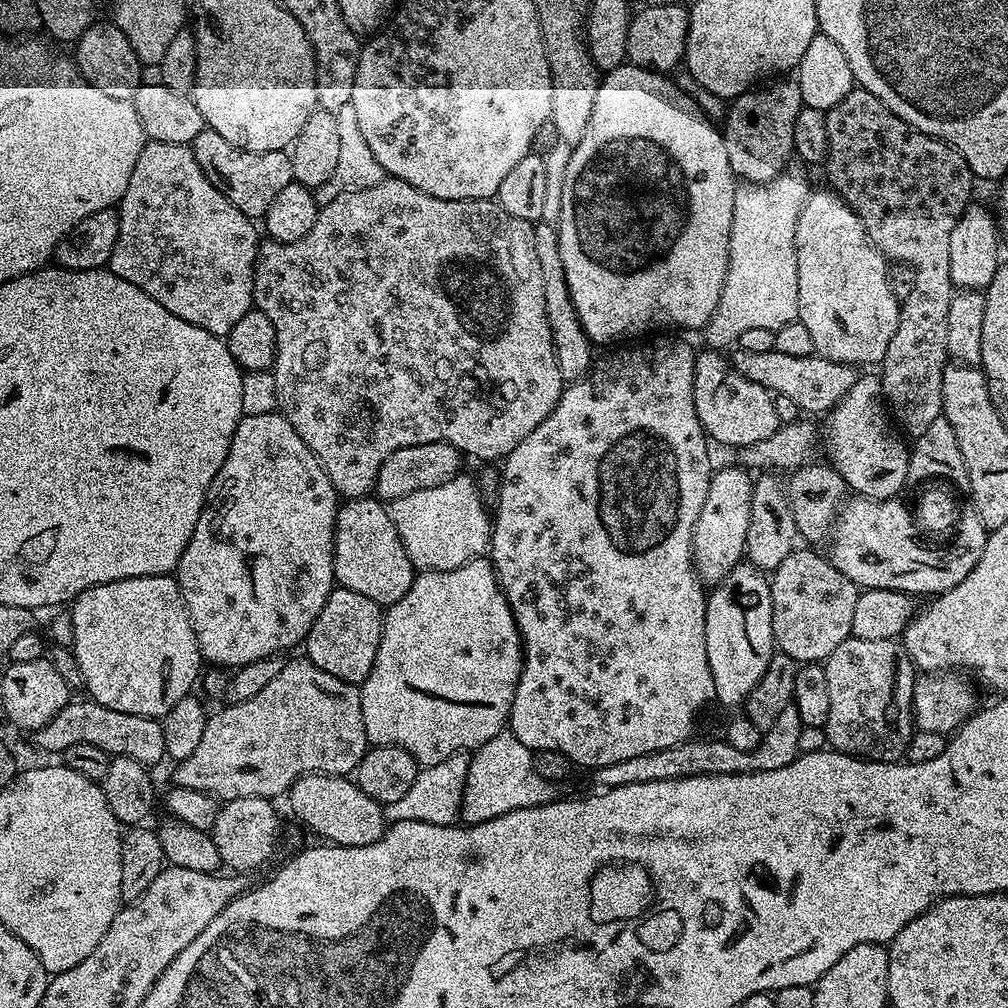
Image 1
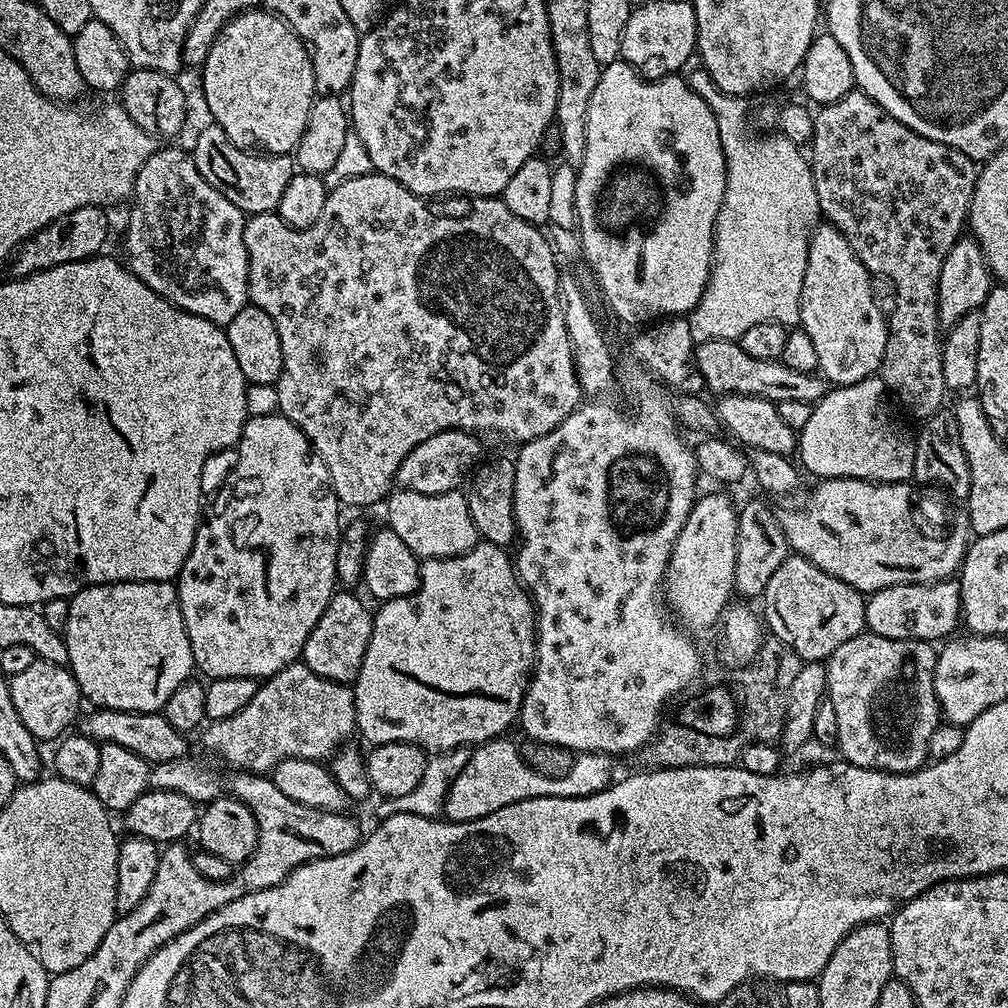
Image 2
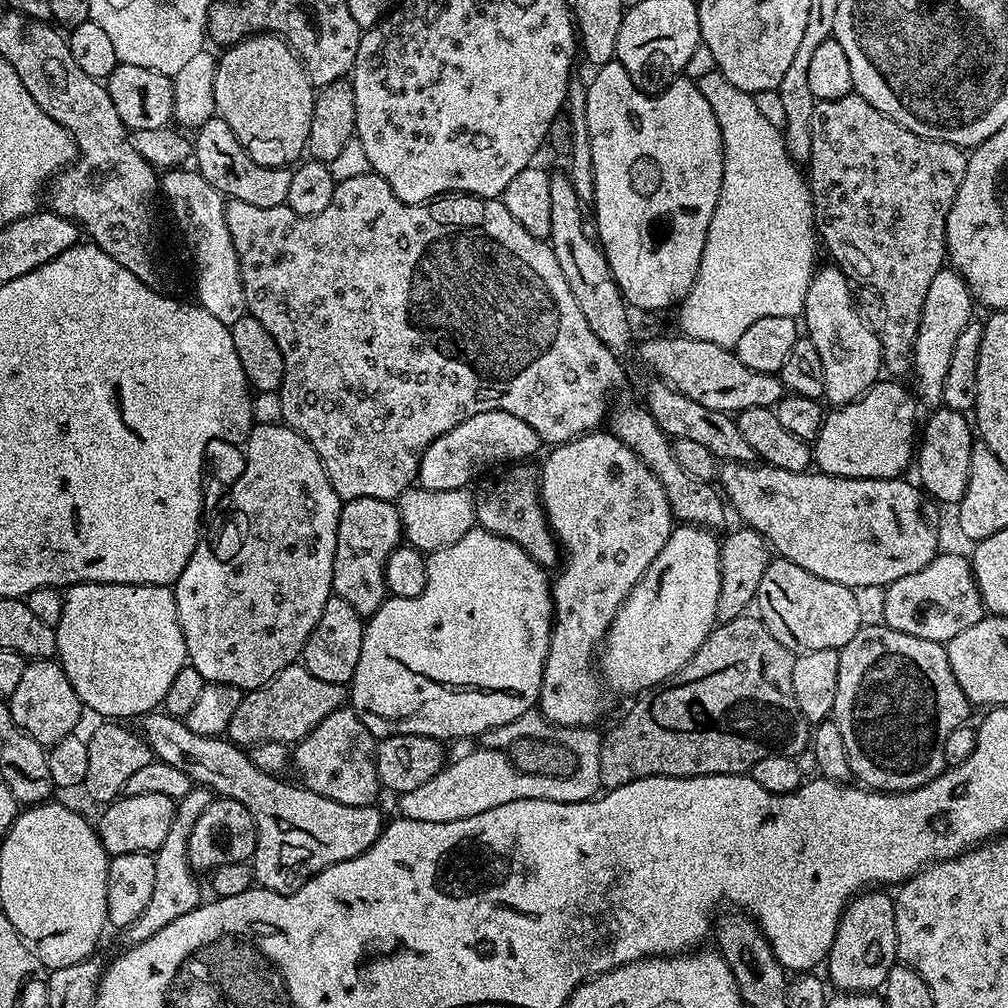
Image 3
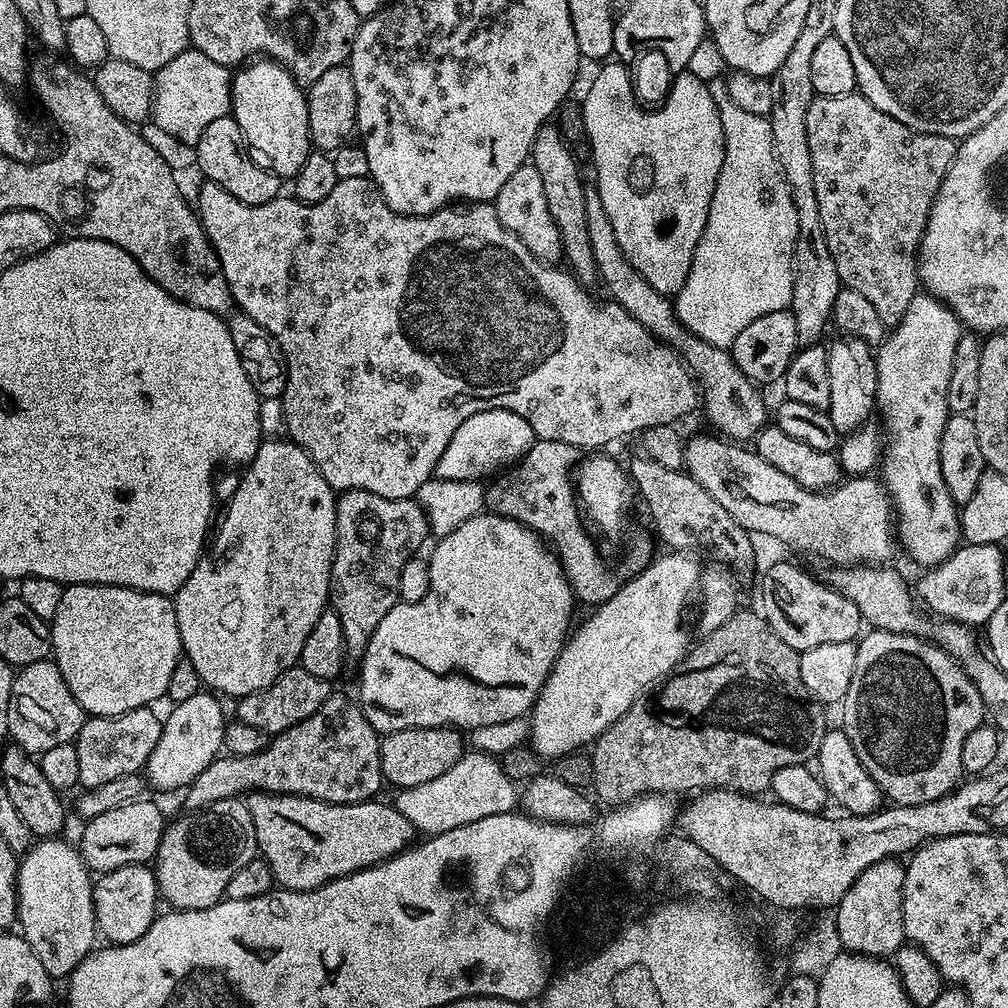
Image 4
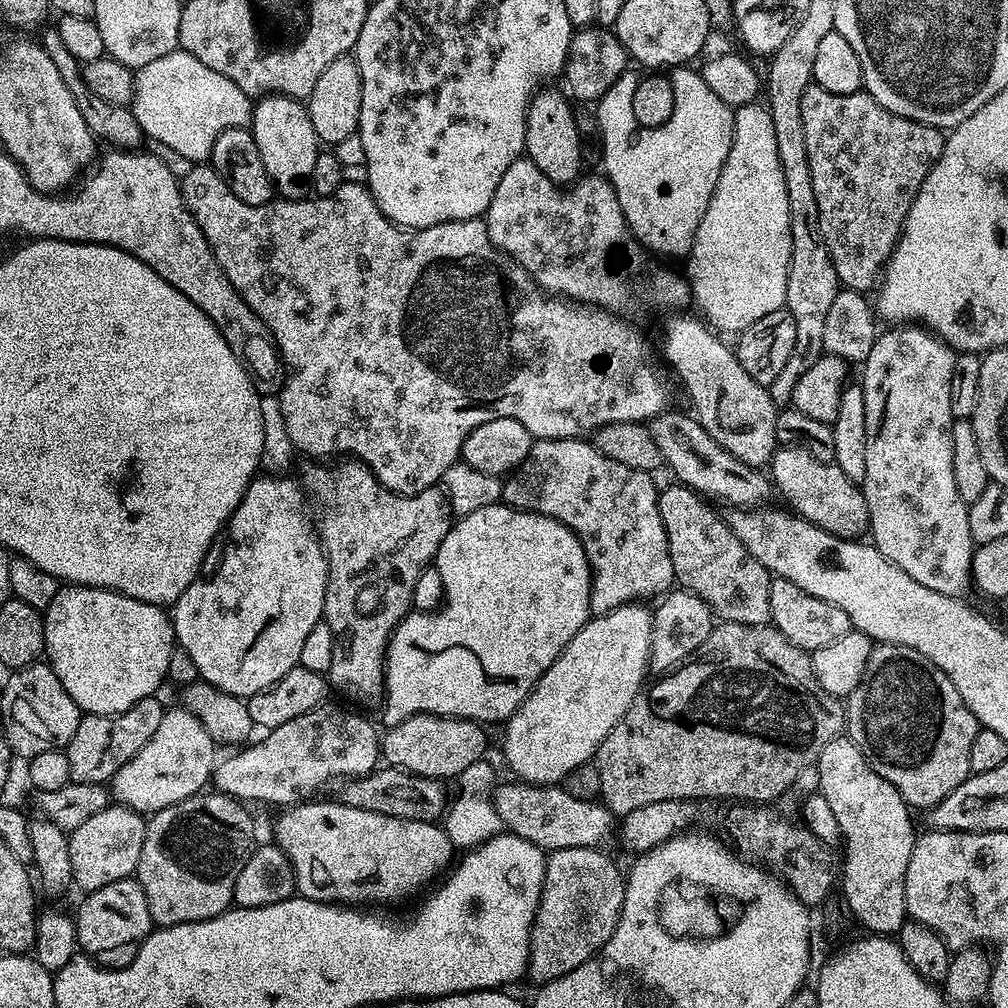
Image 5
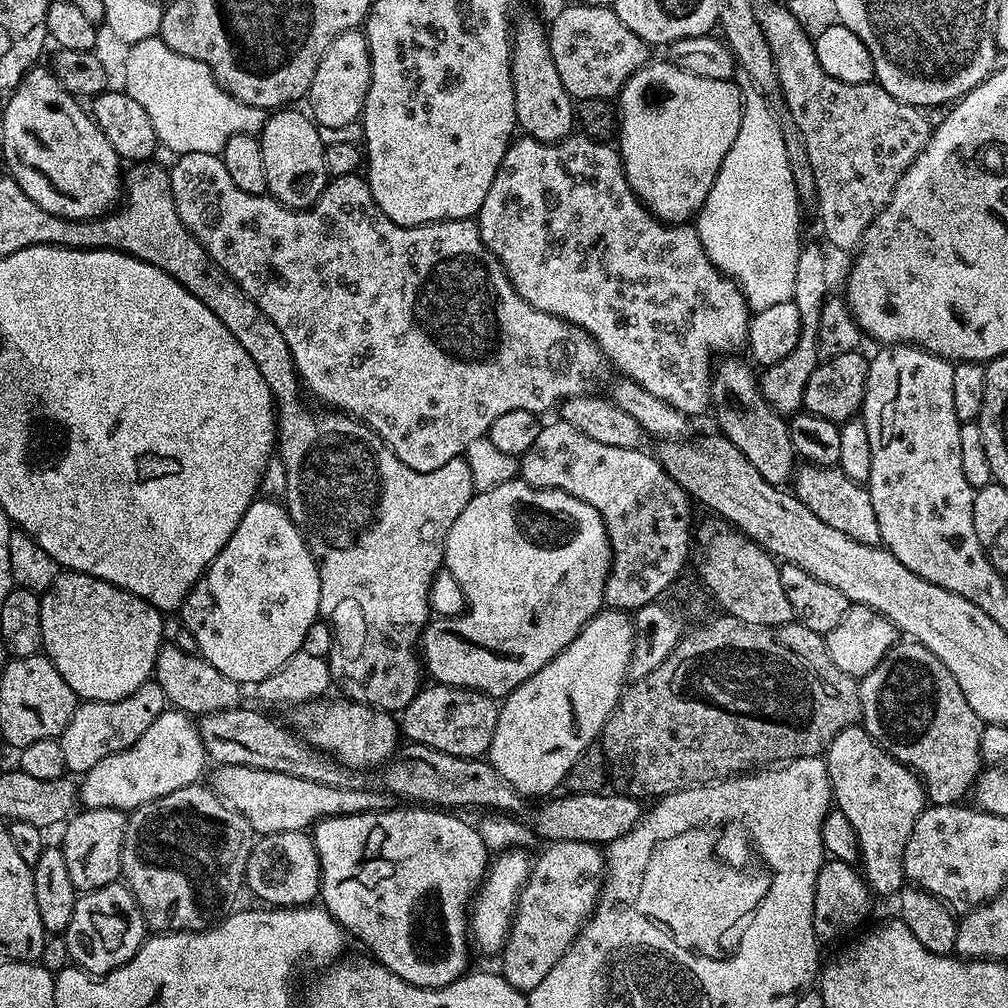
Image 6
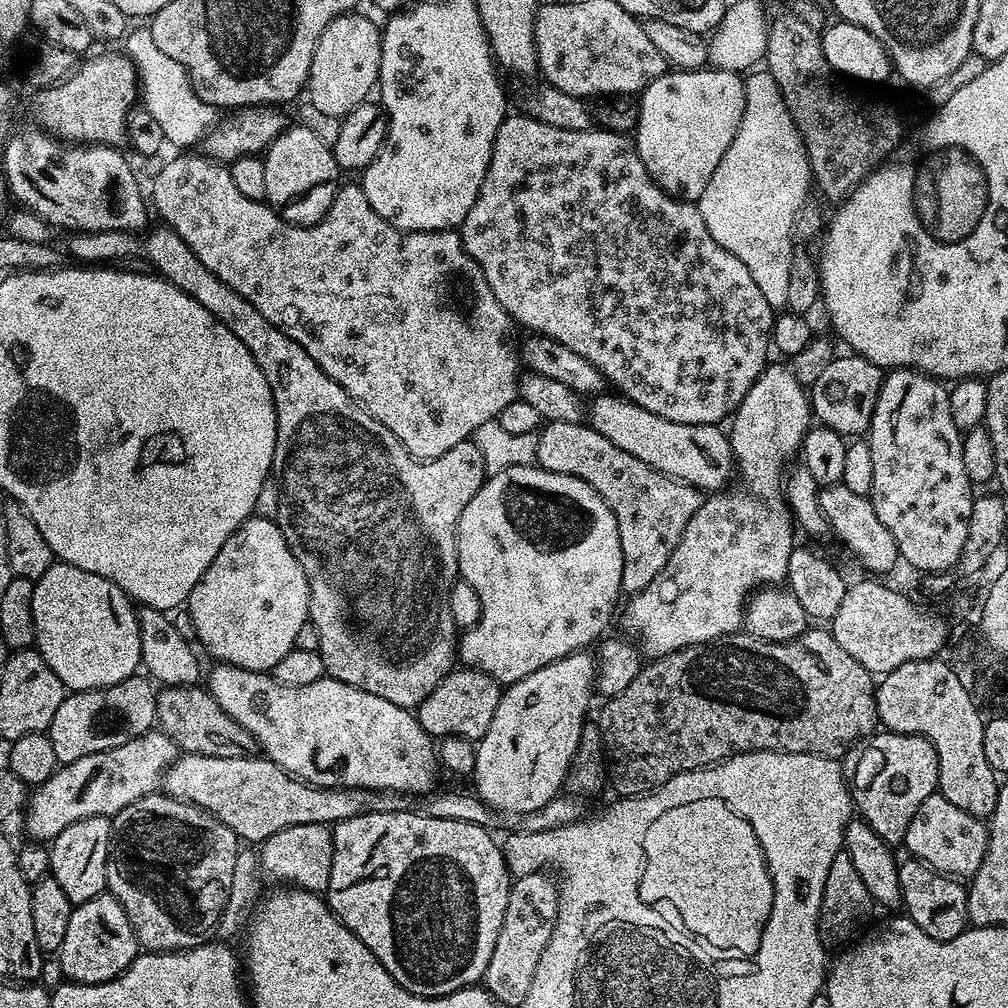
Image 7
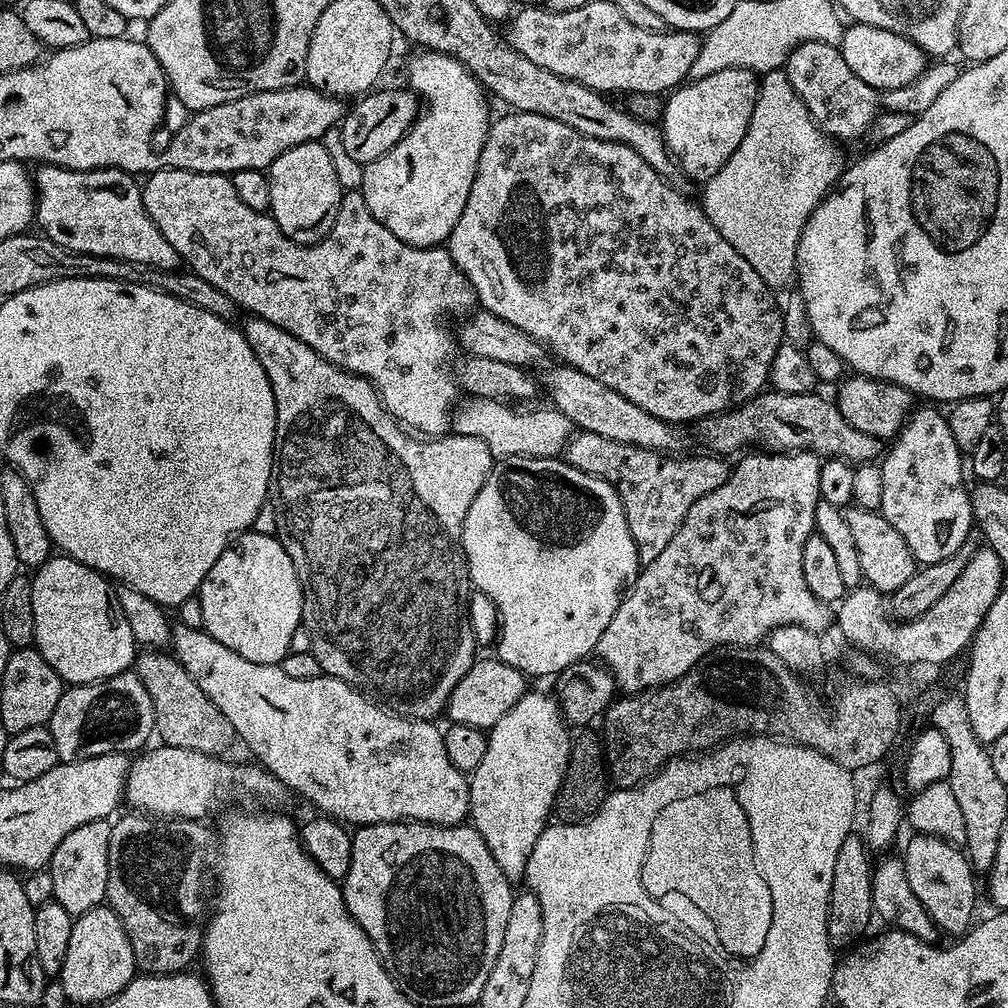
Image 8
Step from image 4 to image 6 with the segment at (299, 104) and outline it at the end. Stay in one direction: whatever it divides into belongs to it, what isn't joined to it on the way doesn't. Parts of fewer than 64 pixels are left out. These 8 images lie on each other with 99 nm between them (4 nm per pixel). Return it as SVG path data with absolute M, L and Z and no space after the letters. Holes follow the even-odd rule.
M276 110L271 113L265 126L258 135L262 146L262 162L266 162L266 182L268 183L267 195L280 204L285 204L287 208L311 208L316 203L317 198L324 192L324 187L328 185L330 173L324 161L324 150L326 140L323 140L321 129L318 127L311 115L296 110Z

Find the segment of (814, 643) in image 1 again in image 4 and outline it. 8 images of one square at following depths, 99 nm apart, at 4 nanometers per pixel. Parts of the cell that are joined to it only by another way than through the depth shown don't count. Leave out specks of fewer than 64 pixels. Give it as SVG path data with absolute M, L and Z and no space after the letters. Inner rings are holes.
M772 564L765 570L760 580L760 604L762 615L774 634L799 653L810 650L810 646L826 646L826 642L850 642L862 632L858 606L796 564Z

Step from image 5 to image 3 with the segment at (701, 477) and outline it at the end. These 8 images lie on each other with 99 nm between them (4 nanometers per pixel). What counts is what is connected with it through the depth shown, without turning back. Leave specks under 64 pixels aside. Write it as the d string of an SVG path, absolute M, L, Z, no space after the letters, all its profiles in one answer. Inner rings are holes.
M724 462L718 468L718 484L723 495L730 504L732 499L737 514L747 527L762 533L777 557L794 562L794 566L802 566L802 570L810 570L810 574L818 574L818 578L838 582L853 590L883 589L898 582L898 578L906 578L906 574L918 574L922 566L938 555L936 532L920 513L921 489L906 479L859 480L828 476L819 470L791 472L763 462Z

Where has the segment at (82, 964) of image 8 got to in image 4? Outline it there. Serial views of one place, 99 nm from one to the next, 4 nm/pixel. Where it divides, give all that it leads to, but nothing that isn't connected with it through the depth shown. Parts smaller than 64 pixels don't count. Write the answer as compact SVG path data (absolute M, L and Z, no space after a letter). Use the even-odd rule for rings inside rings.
M131 864L97 875L92 885L92 897L99 935L103 939L105 936L108 939L105 941L112 946L129 944L142 938L158 915L156 874L148 864Z

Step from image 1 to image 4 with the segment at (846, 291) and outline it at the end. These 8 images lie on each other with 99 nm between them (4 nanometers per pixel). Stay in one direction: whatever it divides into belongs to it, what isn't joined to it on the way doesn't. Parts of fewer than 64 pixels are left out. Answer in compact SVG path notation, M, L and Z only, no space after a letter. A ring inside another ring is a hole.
M836 338L833 344L827 345L828 365L830 366L830 402L827 414L830 422L834 422L834 430L842 434L858 431L869 423L868 415L873 415L876 406L876 357L873 349L864 340L855 338Z

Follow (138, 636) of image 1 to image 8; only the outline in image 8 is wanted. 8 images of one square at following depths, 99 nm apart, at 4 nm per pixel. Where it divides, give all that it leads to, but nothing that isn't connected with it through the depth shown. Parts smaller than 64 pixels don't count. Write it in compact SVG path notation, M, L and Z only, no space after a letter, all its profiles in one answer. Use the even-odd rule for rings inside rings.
M63 554L49 556L43 566L35 569L30 576L32 597L34 598L34 646L54 666L54 670L65 685L93 684L106 678L114 678L114 674L129 671L136 663L138 645L134 634L130 634L130 626L122 614L122 606L118 606L115 587L108 577L94 571L90 566L82 566L74 558Z

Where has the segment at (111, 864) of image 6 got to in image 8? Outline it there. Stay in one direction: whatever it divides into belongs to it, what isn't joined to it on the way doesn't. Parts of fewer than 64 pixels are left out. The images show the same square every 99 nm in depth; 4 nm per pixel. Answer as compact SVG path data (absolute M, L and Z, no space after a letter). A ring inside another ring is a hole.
M95 820L86 822L86 826L78 826L58 842L58 850L54 850L52 861L48 864L47 870L54 878L53 901L62 906L72 917L86 914L86 910L101 907L106 900L106 882L108 881L108 859L110 858L110 834L112 824L108 820Z

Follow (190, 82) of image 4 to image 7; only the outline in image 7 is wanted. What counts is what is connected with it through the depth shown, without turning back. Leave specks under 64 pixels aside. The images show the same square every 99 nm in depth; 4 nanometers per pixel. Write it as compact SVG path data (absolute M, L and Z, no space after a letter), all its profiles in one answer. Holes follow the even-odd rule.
M151 27L131 29L125 37L124 46L129 60L137 68L142 100L146 102L145 111L154 116L165 141L170 146L197 145L217 121L217 109L198 98L185 68L155 45Z

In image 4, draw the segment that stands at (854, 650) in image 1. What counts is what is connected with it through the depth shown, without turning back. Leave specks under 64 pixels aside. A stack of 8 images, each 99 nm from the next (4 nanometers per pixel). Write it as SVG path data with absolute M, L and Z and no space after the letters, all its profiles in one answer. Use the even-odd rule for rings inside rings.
M868 630L859 637L856 649L858 650L858 660L854 662L854 678L850 678L850 690L846 690L842 701L842 709L844 708L842 731L846 734L846 738L850 738L850 746L854 746L854 754L858 758L858 762L862 762L862 766L868 771L870 778L874 778L874 782L887 799L888 796L892 799L889 801L893 805L914 806L915 804L934 802L938 798L948 795L961 783L962 777L965 775L962 766L962 745L966 742L966 737L974 730L978 730L980 724L985 723L984 699L972 685L972 680L965 675L964 669L951 656L947 656L938 644L934 644L930 640L919 636L908 636L904 632Z

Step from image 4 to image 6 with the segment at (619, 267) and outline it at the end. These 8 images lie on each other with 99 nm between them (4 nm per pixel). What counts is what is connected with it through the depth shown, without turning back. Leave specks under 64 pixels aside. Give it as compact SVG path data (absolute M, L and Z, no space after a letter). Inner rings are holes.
M732 356L721 359L713 369L712 412L716 414L721 435L738 446L766 482L781 487L787 479L791 479L796 468L795 448L790 442L788 423L766 402L755 373L752 374L746 365L736 359Z

